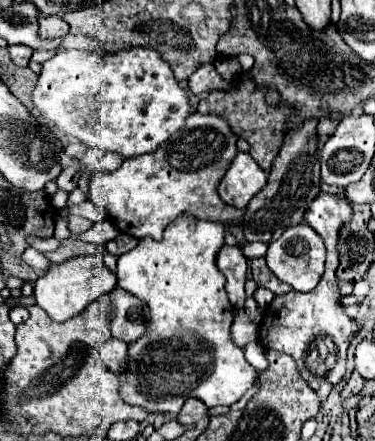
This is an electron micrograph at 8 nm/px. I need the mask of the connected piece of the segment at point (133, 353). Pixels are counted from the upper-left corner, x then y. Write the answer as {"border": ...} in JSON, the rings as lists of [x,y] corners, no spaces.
{"border":[[[178,217],[178,221],[166,227],[162,241],[144,237],[132,251],[118,257],[118,287],[142,299],[150,307],[150,325],[146,335],[134,343],[128,343],[128,355],[118,389],[124,403],[142,407],[148,415],[164,413],[176,419],[188,397],[200,399],[206,407],[232,405],[256,383],[256,369],[244,359],[244,349],[240,349],[230,337],[232,305],[224,291],[224,277],[214,265],[214,257],[224,245],[224,233],[224,225]]]}

